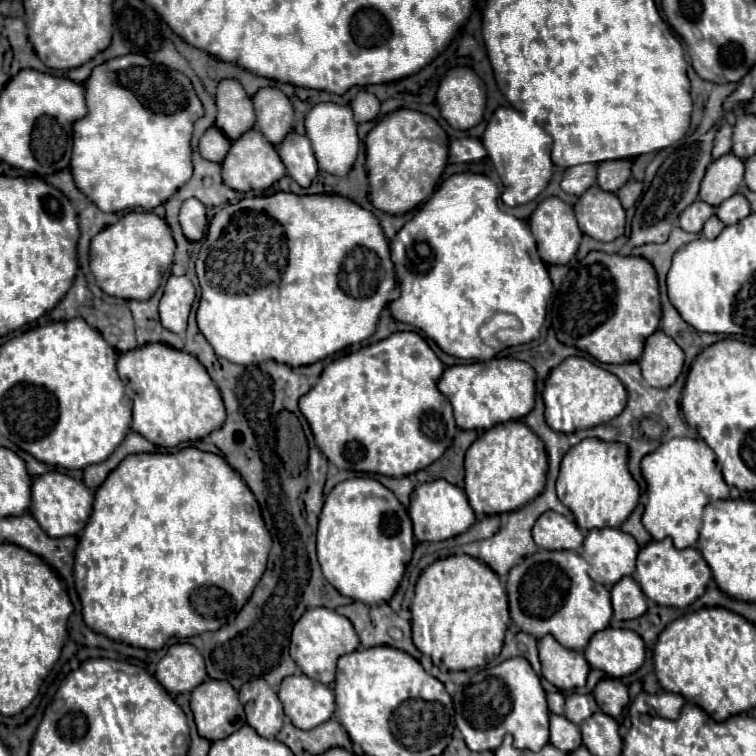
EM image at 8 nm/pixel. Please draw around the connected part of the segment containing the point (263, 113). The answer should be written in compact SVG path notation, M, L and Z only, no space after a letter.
M260 88L254 96L256 110L256 128L270 140L272 144L280 144L286 132L292 130L294 110L288 96L278 88Z

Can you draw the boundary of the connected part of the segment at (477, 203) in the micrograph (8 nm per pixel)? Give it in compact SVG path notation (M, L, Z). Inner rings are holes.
M460 172L446 178L430 200L396 232L390 240L390 252L400 282L400 298L388 304L392 316L420 328L442 352L468 360L492 360L496 350L486 346L478 332L498 312L514 314L522 322L518 344L532 342L540 336L546 302L552 295L548 268L536 252L536 240L528 222L512 216L512 208L500 202L500 188L488 176Z

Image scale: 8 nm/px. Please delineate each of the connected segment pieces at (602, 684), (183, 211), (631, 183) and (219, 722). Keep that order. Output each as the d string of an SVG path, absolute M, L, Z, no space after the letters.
M602 678L594 688L594 698L598 706L602 708L602 712L614 718L618 718L622 710L630 704L628 688L620 680L614 680L614 678Z
M188 198L180 208L180 226L188 240L200 240L206 228L206 210L196 198Z
M628 180L628 182L618 190L618 198L622 200L622 206L624 206L624 208L634 206L634 202L640 198L640 194L642 194L642 182L638 182L638 180Z
M206 678L198 684L190 696L190 708L198 734L210 742L230 736L246 722L238 694L226 680Z

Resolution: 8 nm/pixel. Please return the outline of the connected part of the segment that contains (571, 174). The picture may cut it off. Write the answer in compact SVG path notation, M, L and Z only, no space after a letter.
M578 164L574 168L564 170L562 190L568 194L580 196L594 182L596 182L596 166L594 164Z

